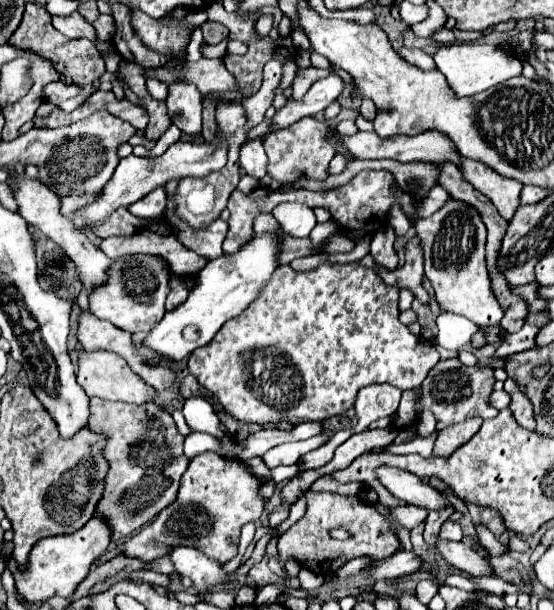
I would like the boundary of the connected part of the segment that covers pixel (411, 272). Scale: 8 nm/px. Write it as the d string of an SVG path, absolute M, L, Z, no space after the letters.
M410 240L406 244L406 264L398 270L384 270L380 268L378 274L384 278L384 282L394 284L398 288L410 290L422 304L428 304L428 294L422 290L422 278L424 278L424 266L422 266L422 252L416 246L416 240Z

